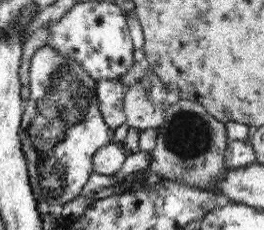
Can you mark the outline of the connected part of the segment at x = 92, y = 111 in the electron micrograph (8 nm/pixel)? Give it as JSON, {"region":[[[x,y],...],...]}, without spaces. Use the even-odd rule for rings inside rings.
{"region":[[[52,46],[39,47],[34,52],[29,67],[29,88],[30,97],[24,101],[20,144],[27,161],[30,185],[35,199],[47,201],[51,211],[58,214],[64,203],[80,195],[82,188],[94,173],[93,155],[96,151],[106,145],[116,144],[123,148],[127,155],[130,153],[125,148],[125,143],[115,141],[115,133],[106,125],[98,106],[97,81],[82,69],[80,62],[71,64],[70,59]]]}

